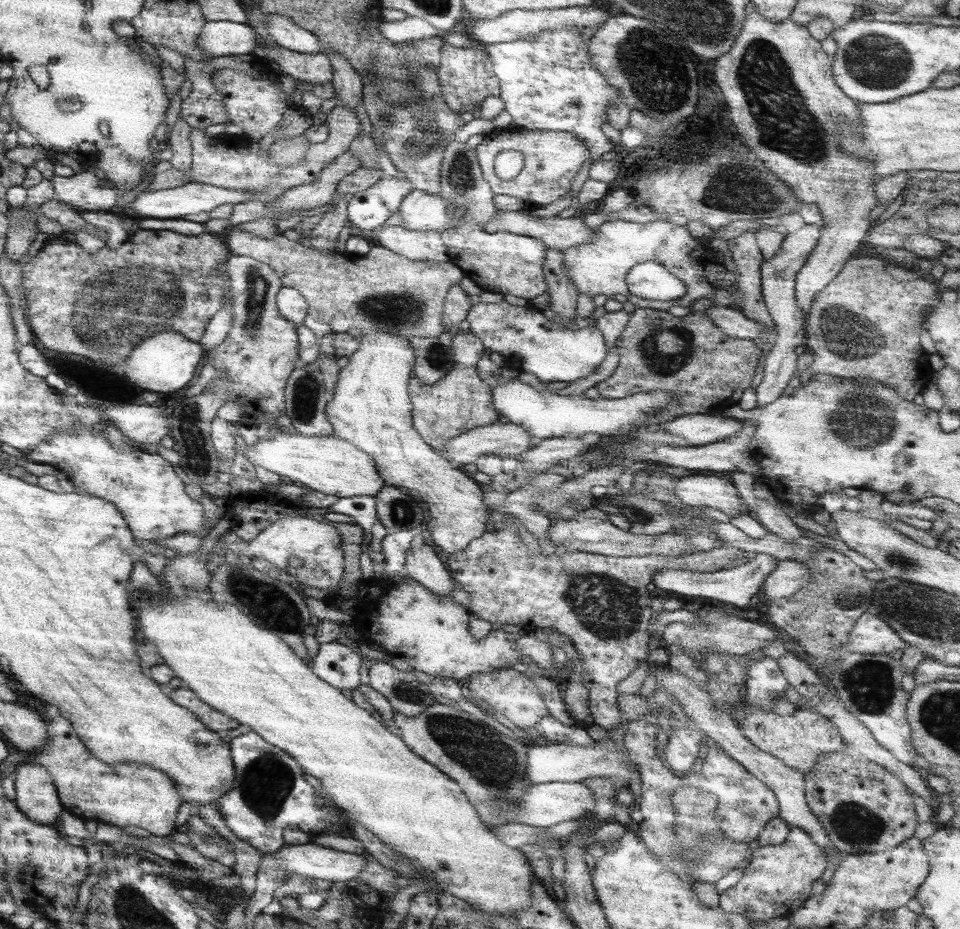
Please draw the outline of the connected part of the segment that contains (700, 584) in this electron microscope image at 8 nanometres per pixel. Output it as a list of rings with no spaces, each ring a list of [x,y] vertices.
[[[757,553],[754,554],[753,558],[748,559],[747,563],[714,572],[694,572],[688,569],[674,570],[673,568],[670,570],[664,569],[659,570],[654,575],[652,583],[662,590],[667,590],[674,594],[682,594],[682,596],[679,596],[681,599],[684,599],[684,596],[688,596],[688,598],[702,597],[732,604],[732,606],[740,609],[748,609],[751,598],[760,590],[765,578],[777,567],[778,561],[772,555]]]

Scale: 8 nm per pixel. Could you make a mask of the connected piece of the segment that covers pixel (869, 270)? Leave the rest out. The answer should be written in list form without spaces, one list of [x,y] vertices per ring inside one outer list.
[[[862,246],[852,257],[850,257],[840,270],[840,273],[830,281],[818,294],[815,296],[815,299],[812,301],[812,306],[810,307],[809,313],[805,318],[805,340],[804,344],[812,350],[812,356],[814,361],[810,365],[810,370],[804,371],[796,376],[798,376],[800,382],[808,383],[810,378],[814,374],[832,374],[832,376],[840,376],[840,378],[868,378],[870,380],[876,380],[889,386],[894,389],[895,394],[902,397],[902,400],[912,401],[916,394],[920,394],[923,388],[931,381],[934,371],[930,368],[928,364],[929,353],[927,353],[921,345],[920,335],[923,331],[923,324],[925,323],[927,313],[931,312],[931,309],[935,307],[935,304],[938,304],[940,301],[940,291],[941,289],[933,284],[928,282],[928,280],[923,280],[923,278],[916,278],[916,280],[908,280],[908,282],[898,282],[888,272],[888,266],[901,266],[903,269],[910,271],[909,267],[902,266],[902,264],[897,264],[893,260],[889,260],[884,256],[881,256],[878,253],[875,253],[872,249]]]

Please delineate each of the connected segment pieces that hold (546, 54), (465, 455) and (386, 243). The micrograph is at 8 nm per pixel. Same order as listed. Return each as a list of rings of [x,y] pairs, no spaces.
[[[558,29],[534,39],[490,45],[485,50],[499,80],[504,110],[518,128],[570,132],[586,144],[592,158],[603,159],[612,155],[616,145],[604,135],[602,125],[608,120],[608,107],[621,94],[593,67],[588,40],[583,40],[581,32]]]
[[[497,422],[496,424],[466,431],[464,434],[451,438],[445,444],[445,452],[440,456],[444,460],[450,461],[450,464],[455,469],[460,469],[465,465],[474,463],[480,456],[484,456],[484,454],[494,454],[500,456],[502,459],[518,457],[523,452],[526,452],[528,448],[534,447],[538,441],[525,428],[519,427],[517,424]]]
[[[396,225],[385,226],[375,236],[373,244],[414,262],[440,263],[450,260],[439,230],[411,231]]]

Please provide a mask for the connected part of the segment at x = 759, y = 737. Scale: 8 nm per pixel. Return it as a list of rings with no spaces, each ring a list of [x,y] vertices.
[[[741,703],[732,716],[754,747],[776,757],[790,768],[798,769],[802,774],[810,772],[821,755],[838,752],[845,746],[838,727],[816,711],[798,708],[793,713],[780,716],[772,711],[750,712]]]

